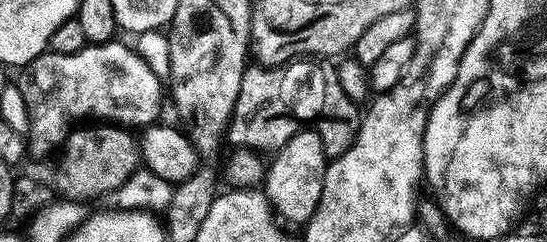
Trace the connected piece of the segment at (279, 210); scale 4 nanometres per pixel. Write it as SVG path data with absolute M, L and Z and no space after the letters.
M314 130L297 133L275 151L273 162L267 167L262 186L270 199L271 205L279 219L284 218L292 224L305 225L316 210L323 192L324 176L328 165L328 155L323 148L322 137Z

